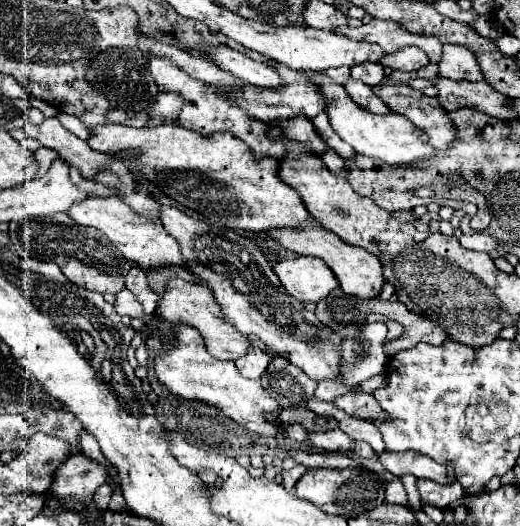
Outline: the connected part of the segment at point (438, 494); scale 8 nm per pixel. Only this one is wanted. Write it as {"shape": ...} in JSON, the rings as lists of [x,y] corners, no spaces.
{"shape":[[[419,479],[417,487],[419,487],[419,493],[421,493],[421,499],[429,505],[439,507],[439,509],[445,509],[449,503],[457,501],[463,495],[463,487],[457,481],[451,483],[451,485],[439,485],[435,481]]]}

